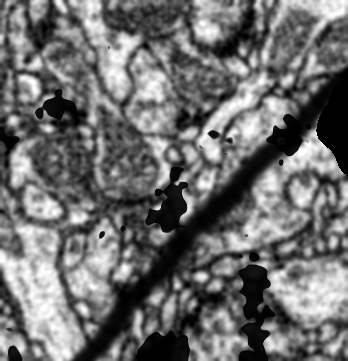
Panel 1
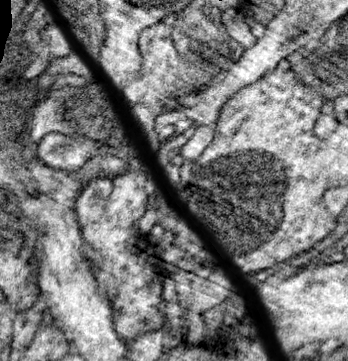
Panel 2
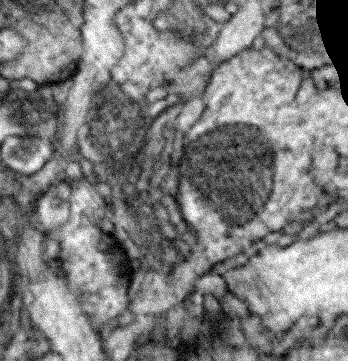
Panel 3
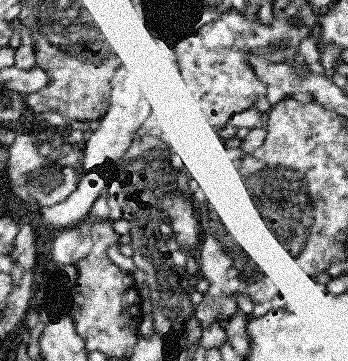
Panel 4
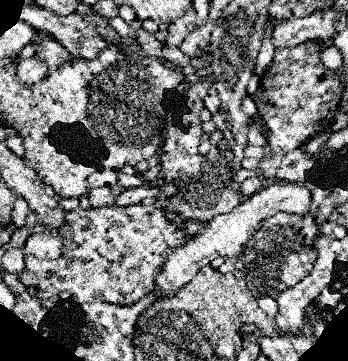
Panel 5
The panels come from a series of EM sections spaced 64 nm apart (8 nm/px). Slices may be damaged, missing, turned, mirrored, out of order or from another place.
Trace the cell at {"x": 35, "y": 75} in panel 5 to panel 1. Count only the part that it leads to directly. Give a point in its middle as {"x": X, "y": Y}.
{"x": 304, "y": 189}

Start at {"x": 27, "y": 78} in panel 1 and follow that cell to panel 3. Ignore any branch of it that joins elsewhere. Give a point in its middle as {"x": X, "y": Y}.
{"x": 4, "y": 45}

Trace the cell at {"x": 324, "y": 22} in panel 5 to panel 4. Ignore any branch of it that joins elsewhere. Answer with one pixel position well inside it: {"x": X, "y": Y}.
{"x": 147, "y": 354}

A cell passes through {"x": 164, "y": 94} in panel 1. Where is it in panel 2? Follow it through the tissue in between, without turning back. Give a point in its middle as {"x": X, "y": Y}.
{"x": 164, "y": 81}

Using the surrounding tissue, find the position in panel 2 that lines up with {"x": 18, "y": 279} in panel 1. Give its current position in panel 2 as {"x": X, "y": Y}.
{"x": 35, "y": 223}

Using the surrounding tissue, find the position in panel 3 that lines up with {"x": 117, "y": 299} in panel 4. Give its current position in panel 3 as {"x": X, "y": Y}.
{"x": 104, "y": 260}

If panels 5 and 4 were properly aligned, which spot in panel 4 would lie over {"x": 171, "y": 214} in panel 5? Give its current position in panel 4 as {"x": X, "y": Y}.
{"x": 155, "y": 151}

